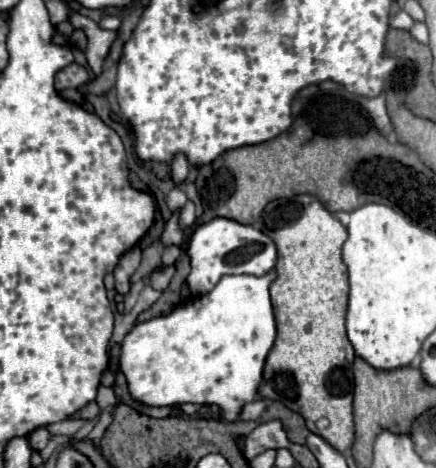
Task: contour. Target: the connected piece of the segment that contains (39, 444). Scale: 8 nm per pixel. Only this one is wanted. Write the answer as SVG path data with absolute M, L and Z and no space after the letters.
M46 427L42 429L36 429L32 435L30 435L30 445L36 449L36 451L42 451L50 441L50 431Z

